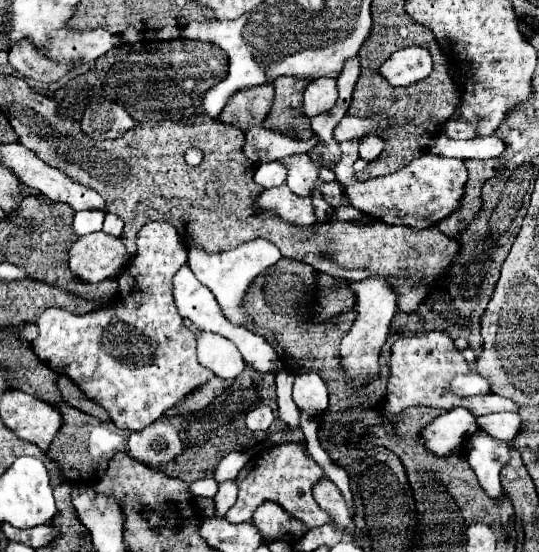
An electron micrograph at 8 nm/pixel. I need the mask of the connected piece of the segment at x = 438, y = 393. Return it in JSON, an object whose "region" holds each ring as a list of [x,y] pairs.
{"region":[[[426,332],[426,334],[414,334],[398,338],[392,346],[390,356],[390,376],[388,376],[388,392],[384,398],[384,410],[388,414],[400,414],[402,410],[410,406],[432,406],[442,410],[454,410],[458,406],[470,408],[474,416],[494,414],[494,412],[516,412],[516,404],[512,400],[506,400],[496,394],[486,396],[472,396],[462,398],[452,392],[452,380],[456,374],[472,372],[468,362],[464,360],[462,352],[456,350],[452,338],[446,332]]]}

